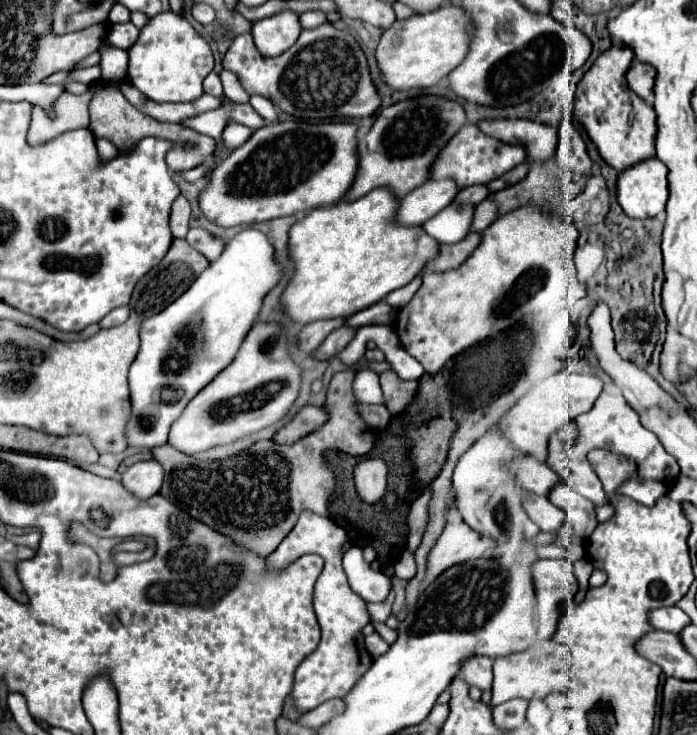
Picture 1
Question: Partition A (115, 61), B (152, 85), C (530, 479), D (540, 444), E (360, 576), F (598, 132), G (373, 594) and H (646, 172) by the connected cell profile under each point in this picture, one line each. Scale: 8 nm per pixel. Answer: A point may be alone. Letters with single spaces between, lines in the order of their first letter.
A
B
C
D
E G
F
H

